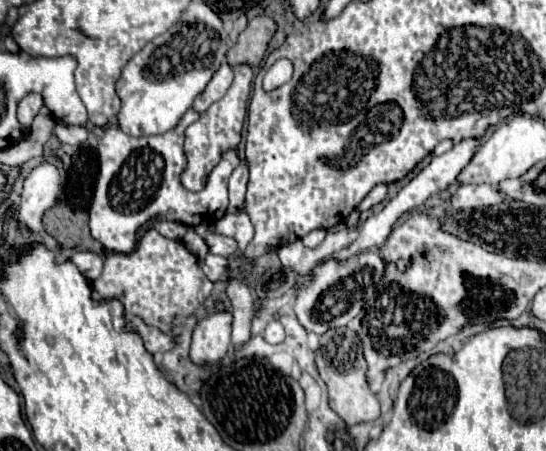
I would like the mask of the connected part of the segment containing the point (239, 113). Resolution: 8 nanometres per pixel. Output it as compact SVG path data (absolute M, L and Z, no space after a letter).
M241 64L235 68L235 80L231 84L231 88L227 90L227 94L217 100L215 104L209 106L209 110L205 110L199 120L195 124L191 124L185 132L185 154L187 154L187 168L181 174L181 184L187 190L201 190L205 186L205 180L209 176L209 172L217 166L217 162L221 160L221 154L227 148L235 148L241 140L241 128L245 122L245 114L247 114L247 102L251 96L251 88L253 88L253 70L247 64Z

